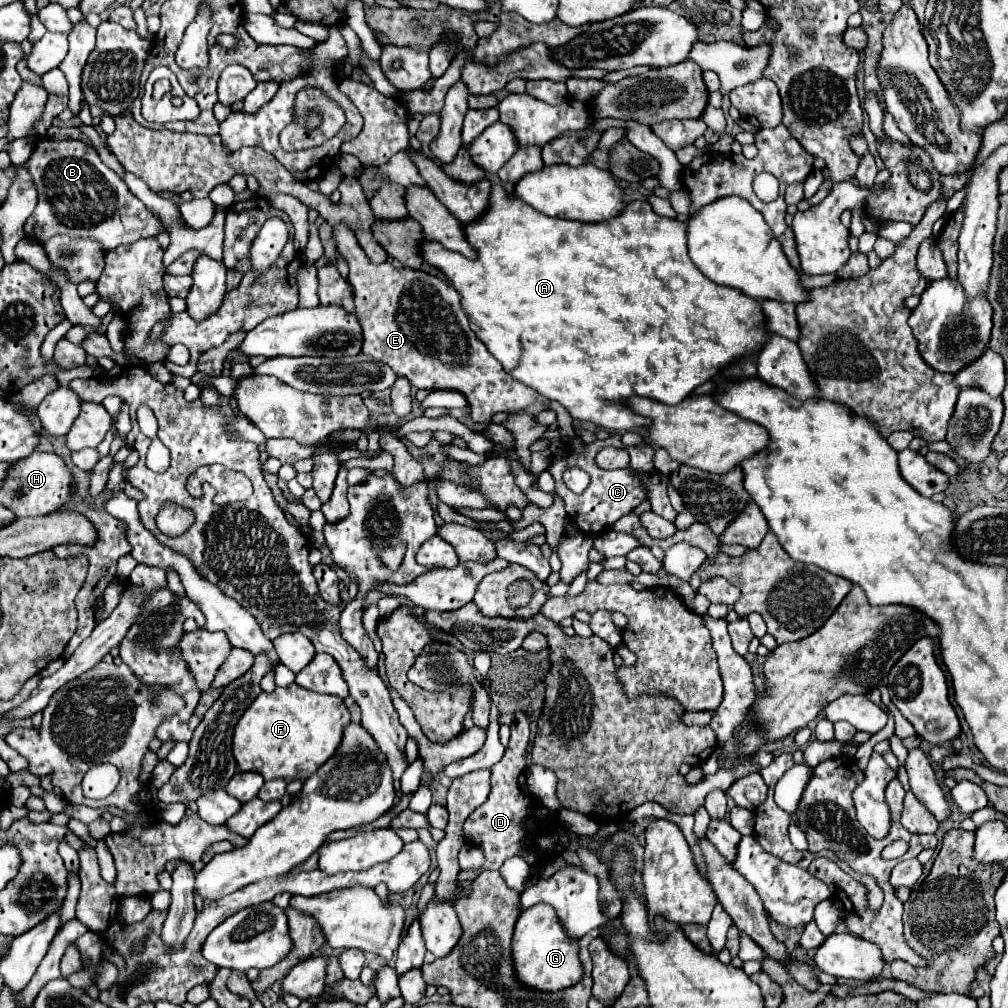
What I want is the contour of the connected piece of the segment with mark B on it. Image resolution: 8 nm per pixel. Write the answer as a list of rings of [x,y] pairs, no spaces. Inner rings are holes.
[[[38,140],[28,168],[38,188],[38,208],[24,224],[24,232],[32,240],[48,240],[54,234],[94,236],[102,242],[104,250],[110,250],[168,232],[160,218],[126,188],[122,178],[92,148],[78,140]]]

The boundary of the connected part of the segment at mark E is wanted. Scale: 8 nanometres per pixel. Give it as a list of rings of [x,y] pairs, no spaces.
[[[336,226],[334,238],[338,244],[338,252],[350,266],[348,282],[354,290],[356,316],[360,318],[360,326],[364,332],[364,354],[388,364],[396,374],[408,378],[414,388],[462,392],[472,408],[474,422],[488,422],[496,412],[520,412],[536,402],[538,392],[508,376],[500,362],[488,352],[484,342],[480,342],[470,330],[466,312],[460,306],[460,294],[452,288],[452,284],[422,270],[412,270],[406,266],[394,268],[390,262],[372,264],[364,250],[358,246],[352,230],[348,230],[346,226]]]

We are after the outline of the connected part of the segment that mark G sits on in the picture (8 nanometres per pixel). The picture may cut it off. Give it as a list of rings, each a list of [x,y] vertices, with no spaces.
[[[536,904],[524,910],[514,926],[512,936],[512,962],[516,980],[532,990],[558,992],[582,978],[582,964],[578,960],[578,944],[572,944],[556,918],[556,912],[548,904]]]

